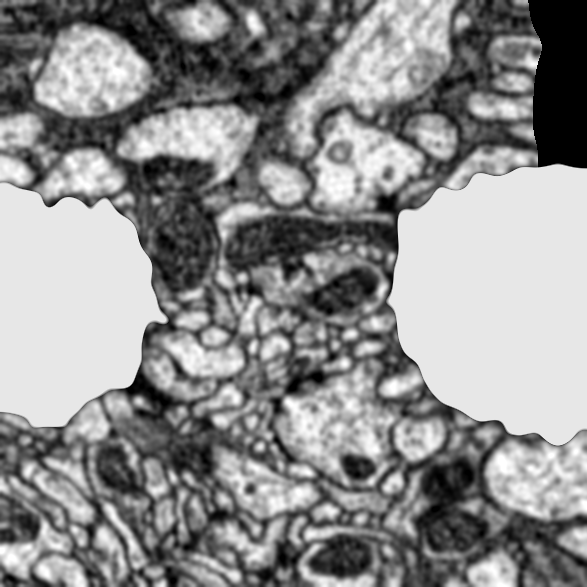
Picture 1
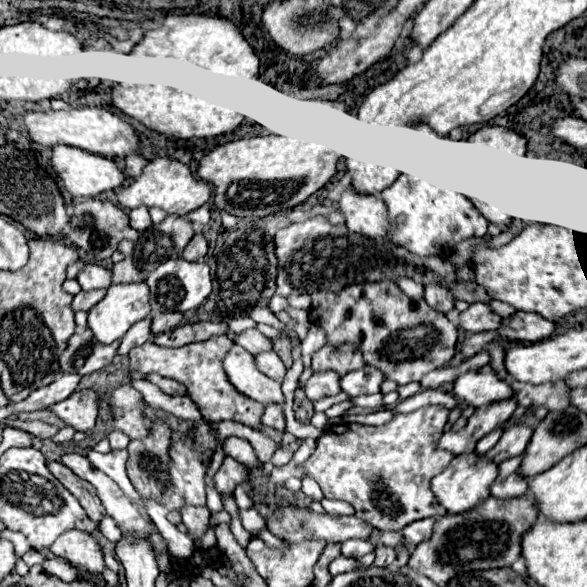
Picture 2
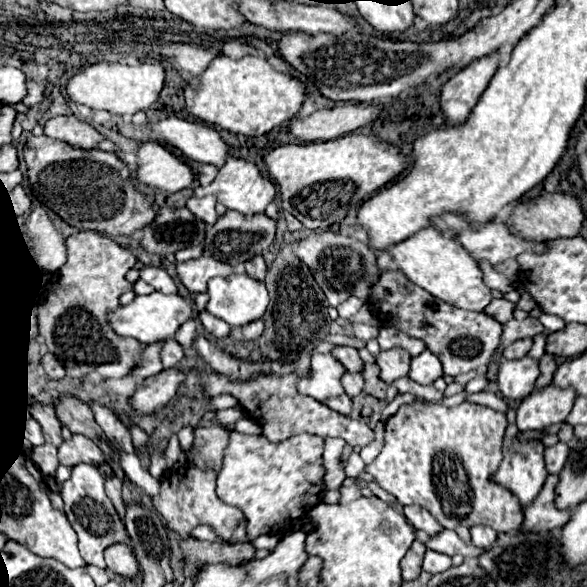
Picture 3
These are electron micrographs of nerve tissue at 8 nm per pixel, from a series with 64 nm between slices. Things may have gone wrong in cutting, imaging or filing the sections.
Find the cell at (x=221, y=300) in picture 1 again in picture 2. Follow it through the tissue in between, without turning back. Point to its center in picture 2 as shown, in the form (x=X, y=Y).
(x=282, y=348)

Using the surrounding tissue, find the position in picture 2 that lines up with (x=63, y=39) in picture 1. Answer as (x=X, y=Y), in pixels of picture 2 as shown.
(x=161, y=31)

